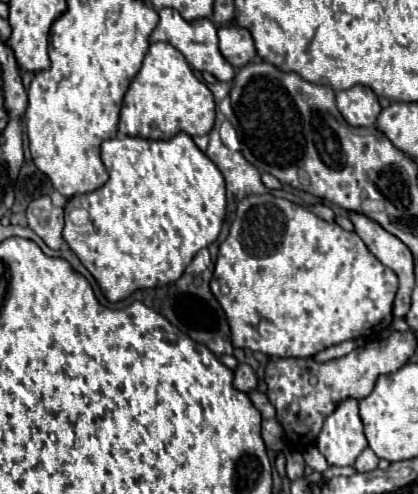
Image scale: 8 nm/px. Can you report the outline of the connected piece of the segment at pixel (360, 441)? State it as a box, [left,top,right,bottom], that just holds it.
[316,398,368,466]

